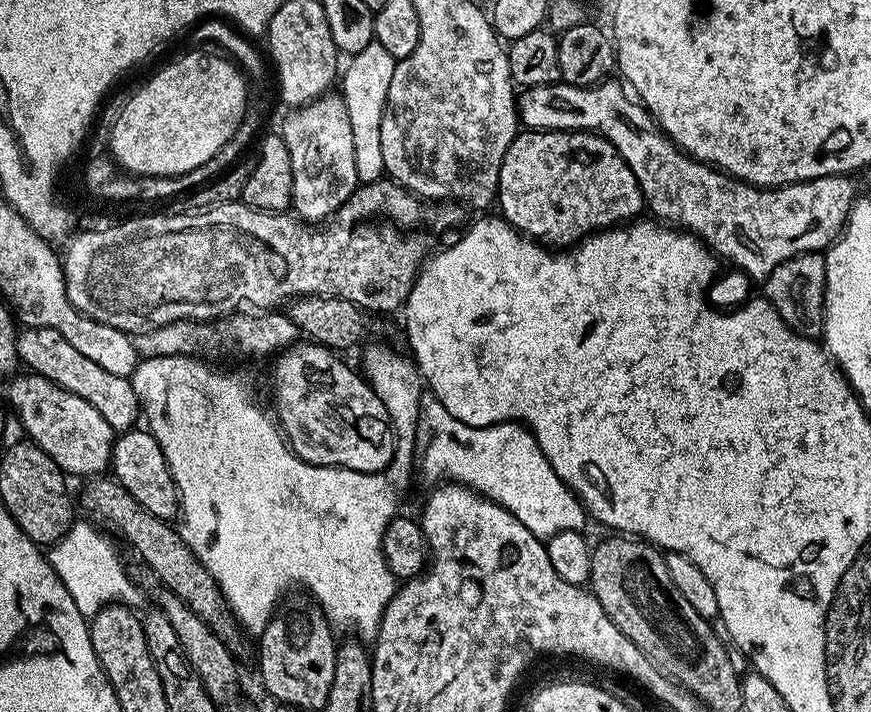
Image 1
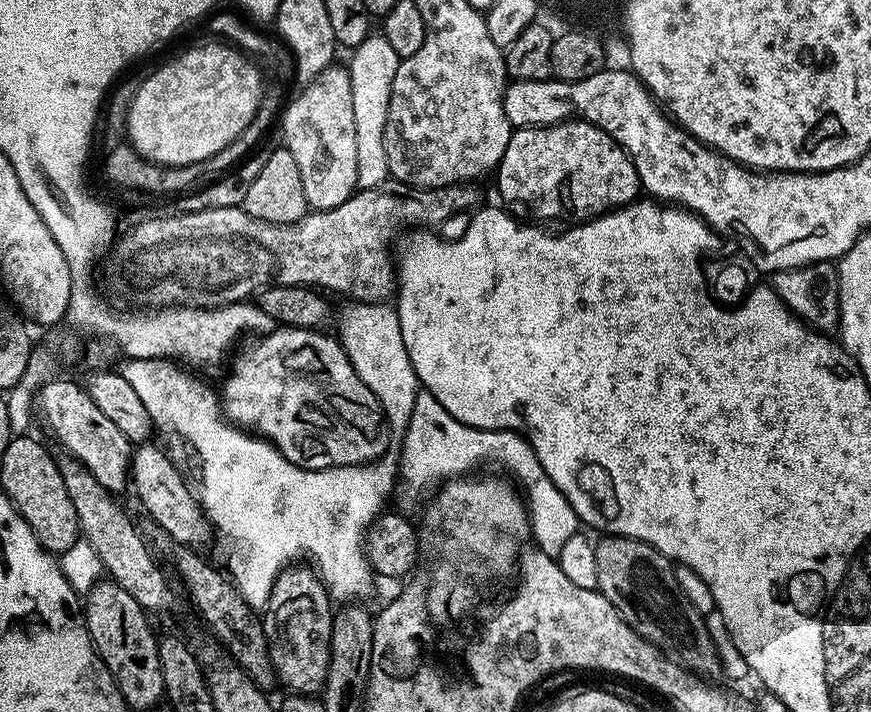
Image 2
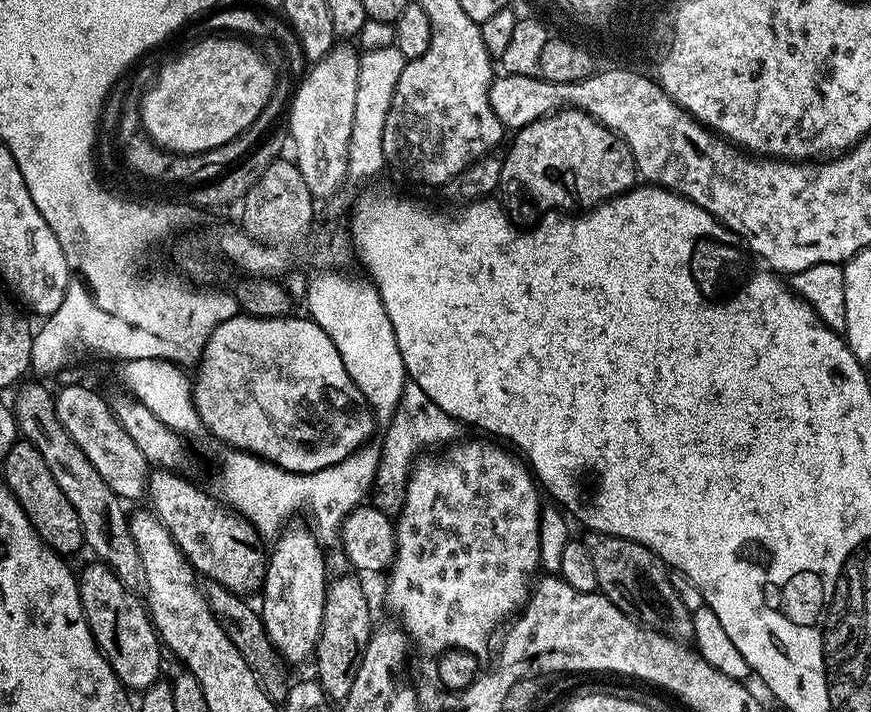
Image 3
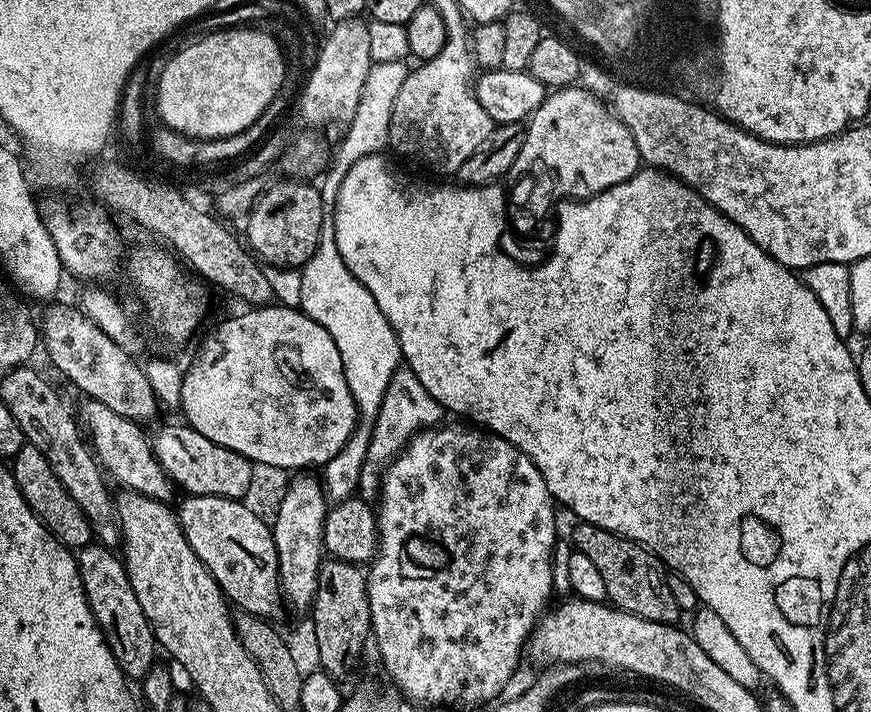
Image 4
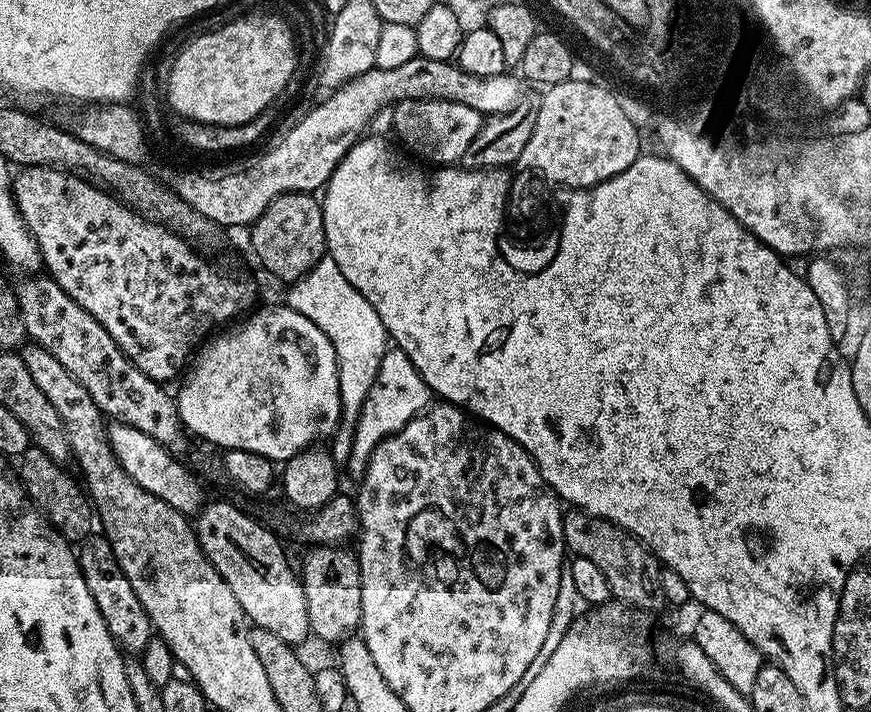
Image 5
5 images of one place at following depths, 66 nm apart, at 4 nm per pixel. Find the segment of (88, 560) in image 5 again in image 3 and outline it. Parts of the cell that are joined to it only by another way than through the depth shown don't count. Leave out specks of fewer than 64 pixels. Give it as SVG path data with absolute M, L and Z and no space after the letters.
M91 562L80 570L78 583L80 586L80 601L100 647L100 653L114 670L114 674L124 685L125 689L139 694L145 692L156 680L161 679L160 652L162 645L160 637L156 635L156 628L152 625L152 618L148 609L136 597L137 593L128 589L110 566L99 562Z

